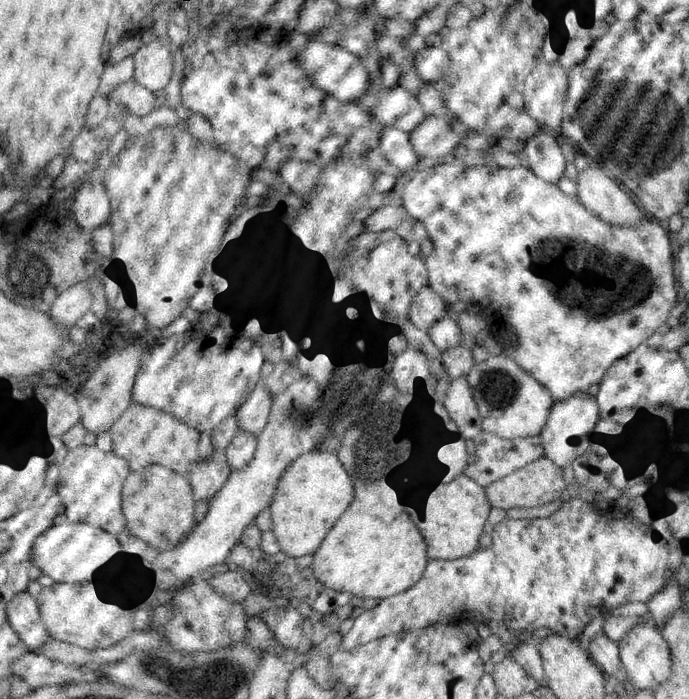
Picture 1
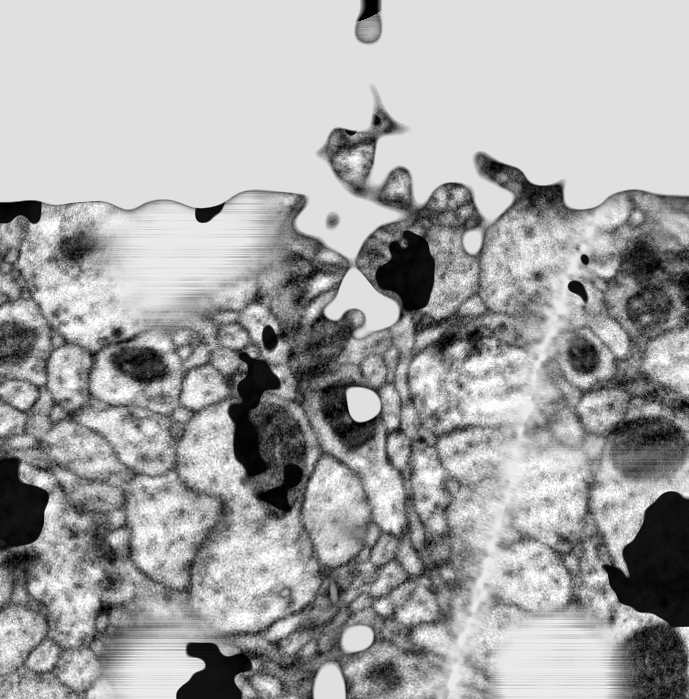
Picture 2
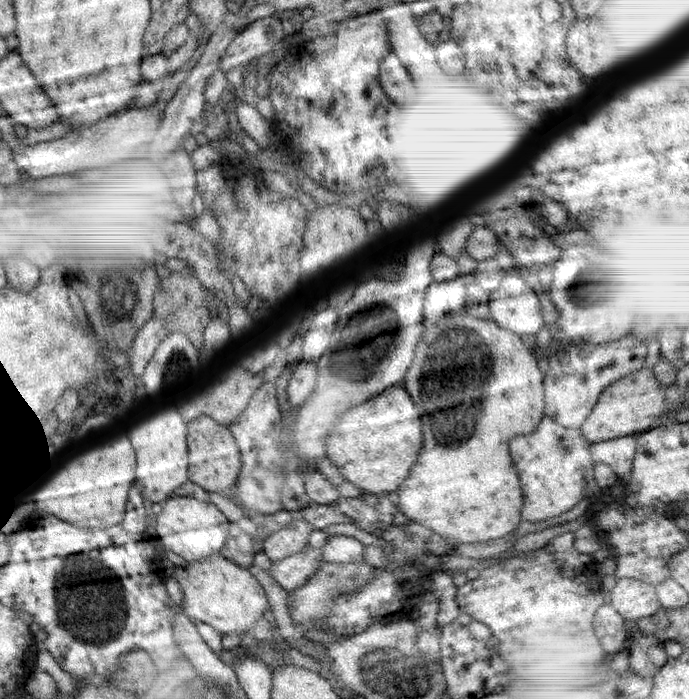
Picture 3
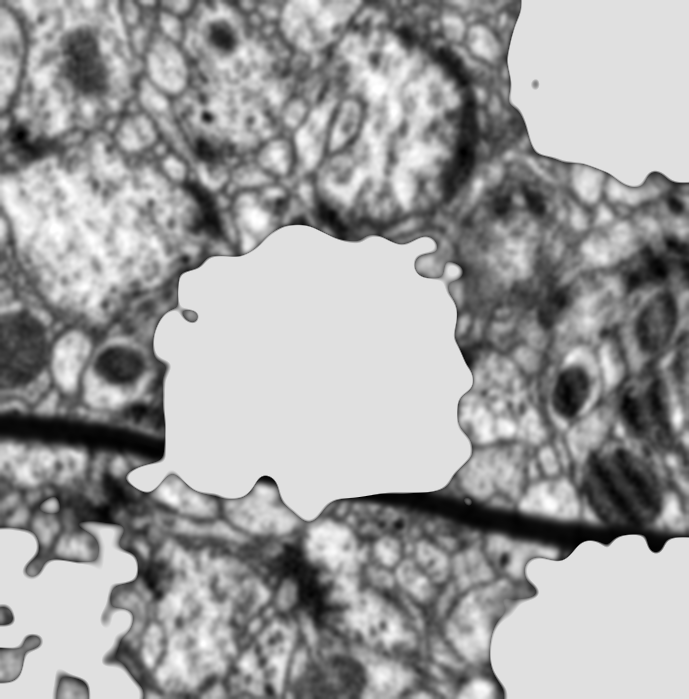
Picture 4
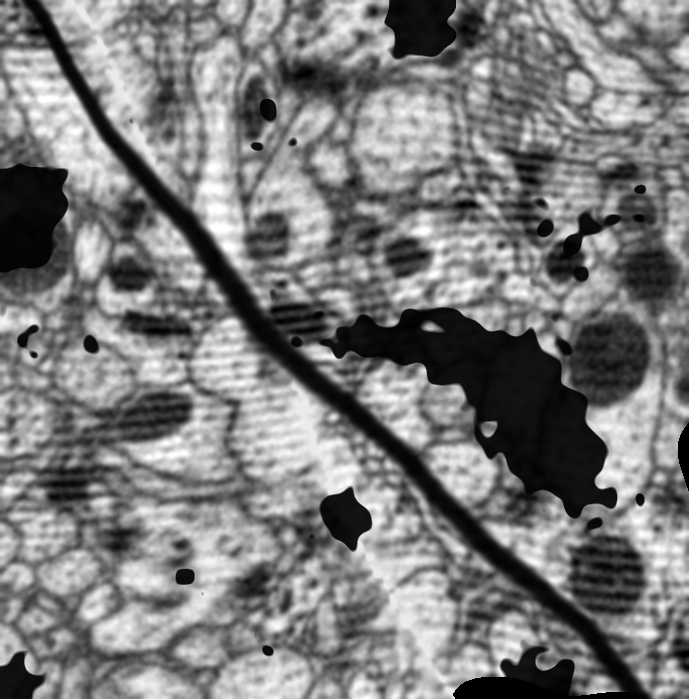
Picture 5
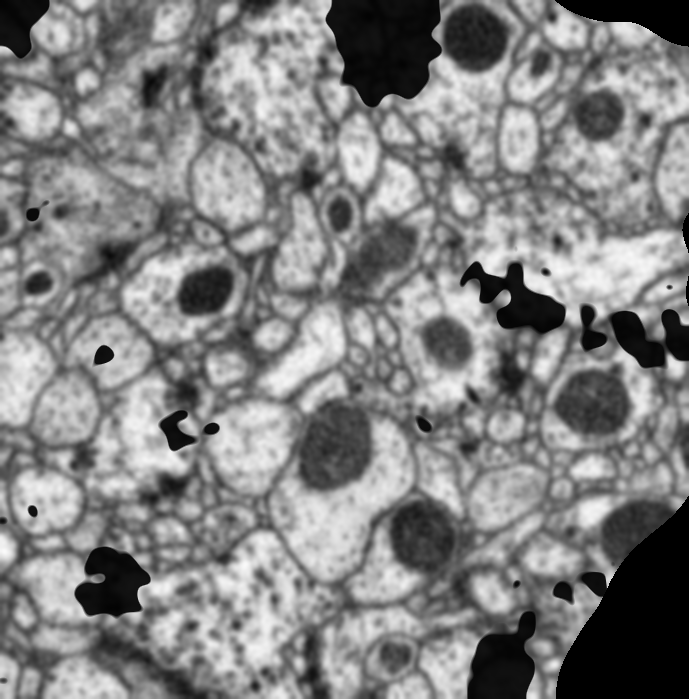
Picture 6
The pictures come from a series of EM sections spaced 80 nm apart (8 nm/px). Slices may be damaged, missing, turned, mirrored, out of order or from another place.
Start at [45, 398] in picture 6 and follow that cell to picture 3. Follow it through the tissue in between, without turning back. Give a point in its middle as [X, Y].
[212, 458]

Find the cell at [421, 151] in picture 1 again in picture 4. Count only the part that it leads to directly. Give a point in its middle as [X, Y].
[248, 177]

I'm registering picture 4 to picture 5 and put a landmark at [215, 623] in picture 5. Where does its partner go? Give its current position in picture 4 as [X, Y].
[219, 663]

